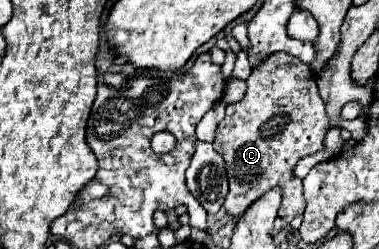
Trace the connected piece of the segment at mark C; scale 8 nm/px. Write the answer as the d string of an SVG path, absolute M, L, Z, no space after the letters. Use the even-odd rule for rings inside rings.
M274 53L252 69L246 85L246 95L226 107L226 117L220 121L212 143L226 161L230 191L224 209L234 217L276 187L286 195L286 205L296 207L296 197L302 197L302 179L294 175L294 167L302 157L324 149L324 137L330 129L324 101L316 87L316 75L300 59Z

